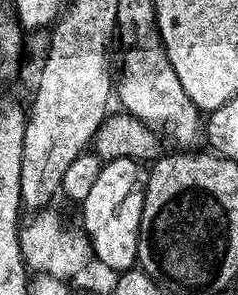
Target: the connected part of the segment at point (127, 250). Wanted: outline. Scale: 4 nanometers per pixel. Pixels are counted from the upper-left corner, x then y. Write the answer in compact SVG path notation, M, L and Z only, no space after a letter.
M132 159L107 161L103 164L88 199L80 203L82 209L80 225L90 238L93 260L99 261L106 269L121 271L135 268L138 260L140 211L144 211L147 176L147 170Z

